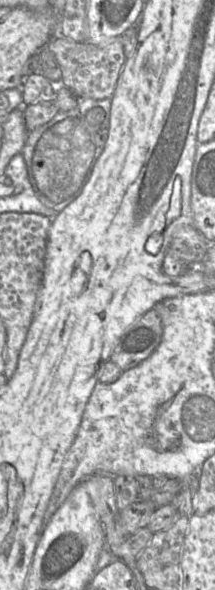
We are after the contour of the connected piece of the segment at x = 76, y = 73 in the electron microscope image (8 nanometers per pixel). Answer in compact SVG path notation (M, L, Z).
M61 34L53 35L47 46L61 69L60 84L70 89L78 99L111 98L126 62L122 35L103 45L76 42Z

